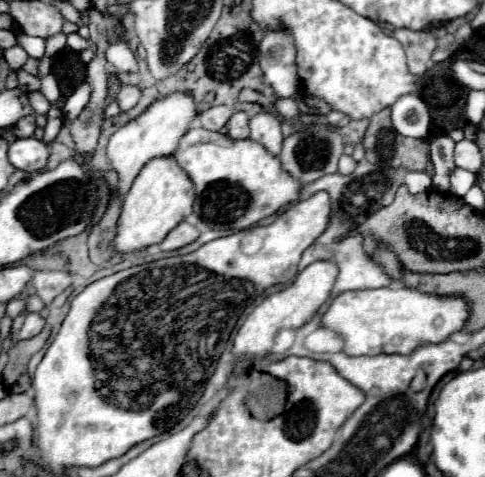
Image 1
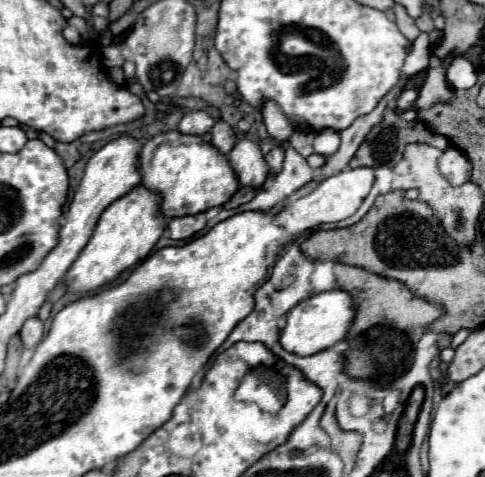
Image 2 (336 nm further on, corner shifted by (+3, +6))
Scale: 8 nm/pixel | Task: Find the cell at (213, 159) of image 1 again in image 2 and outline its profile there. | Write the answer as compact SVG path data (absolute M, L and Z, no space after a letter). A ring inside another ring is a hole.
M180 131L158 133L142 145L140 173L142 185L162 195L162 213L168 219L222 207L240 189L238 175L224 153L212 143L204 143L202 137L184 135Z

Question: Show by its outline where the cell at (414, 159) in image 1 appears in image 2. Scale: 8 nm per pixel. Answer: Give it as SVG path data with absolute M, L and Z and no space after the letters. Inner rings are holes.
M386 109L384 111L384 119L372 127L372 131L368 133L366 141L360 145L360 149L356 151L354 159L350 161L350 167L394 167L400 159L402 159L402 153L404 153L404 147L408 143L428 143L432 147L438 147L438 149L448 149L450 143L446 137L434 133L432 129L428 129L428 125L424 121L412 121L412 123L406 123L404 119L400 119L400 115L394 111L394 109Z

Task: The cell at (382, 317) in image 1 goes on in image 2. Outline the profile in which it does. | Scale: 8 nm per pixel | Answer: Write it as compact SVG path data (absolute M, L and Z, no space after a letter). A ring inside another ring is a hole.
M332 289L318 293L314 297L308 297L306 301L298 303L286 317L286 327L282 329L280 343L286 351L296 355L314 355L320 353L348 337L348 331L356 317L356 301L354 295L344 289Z

